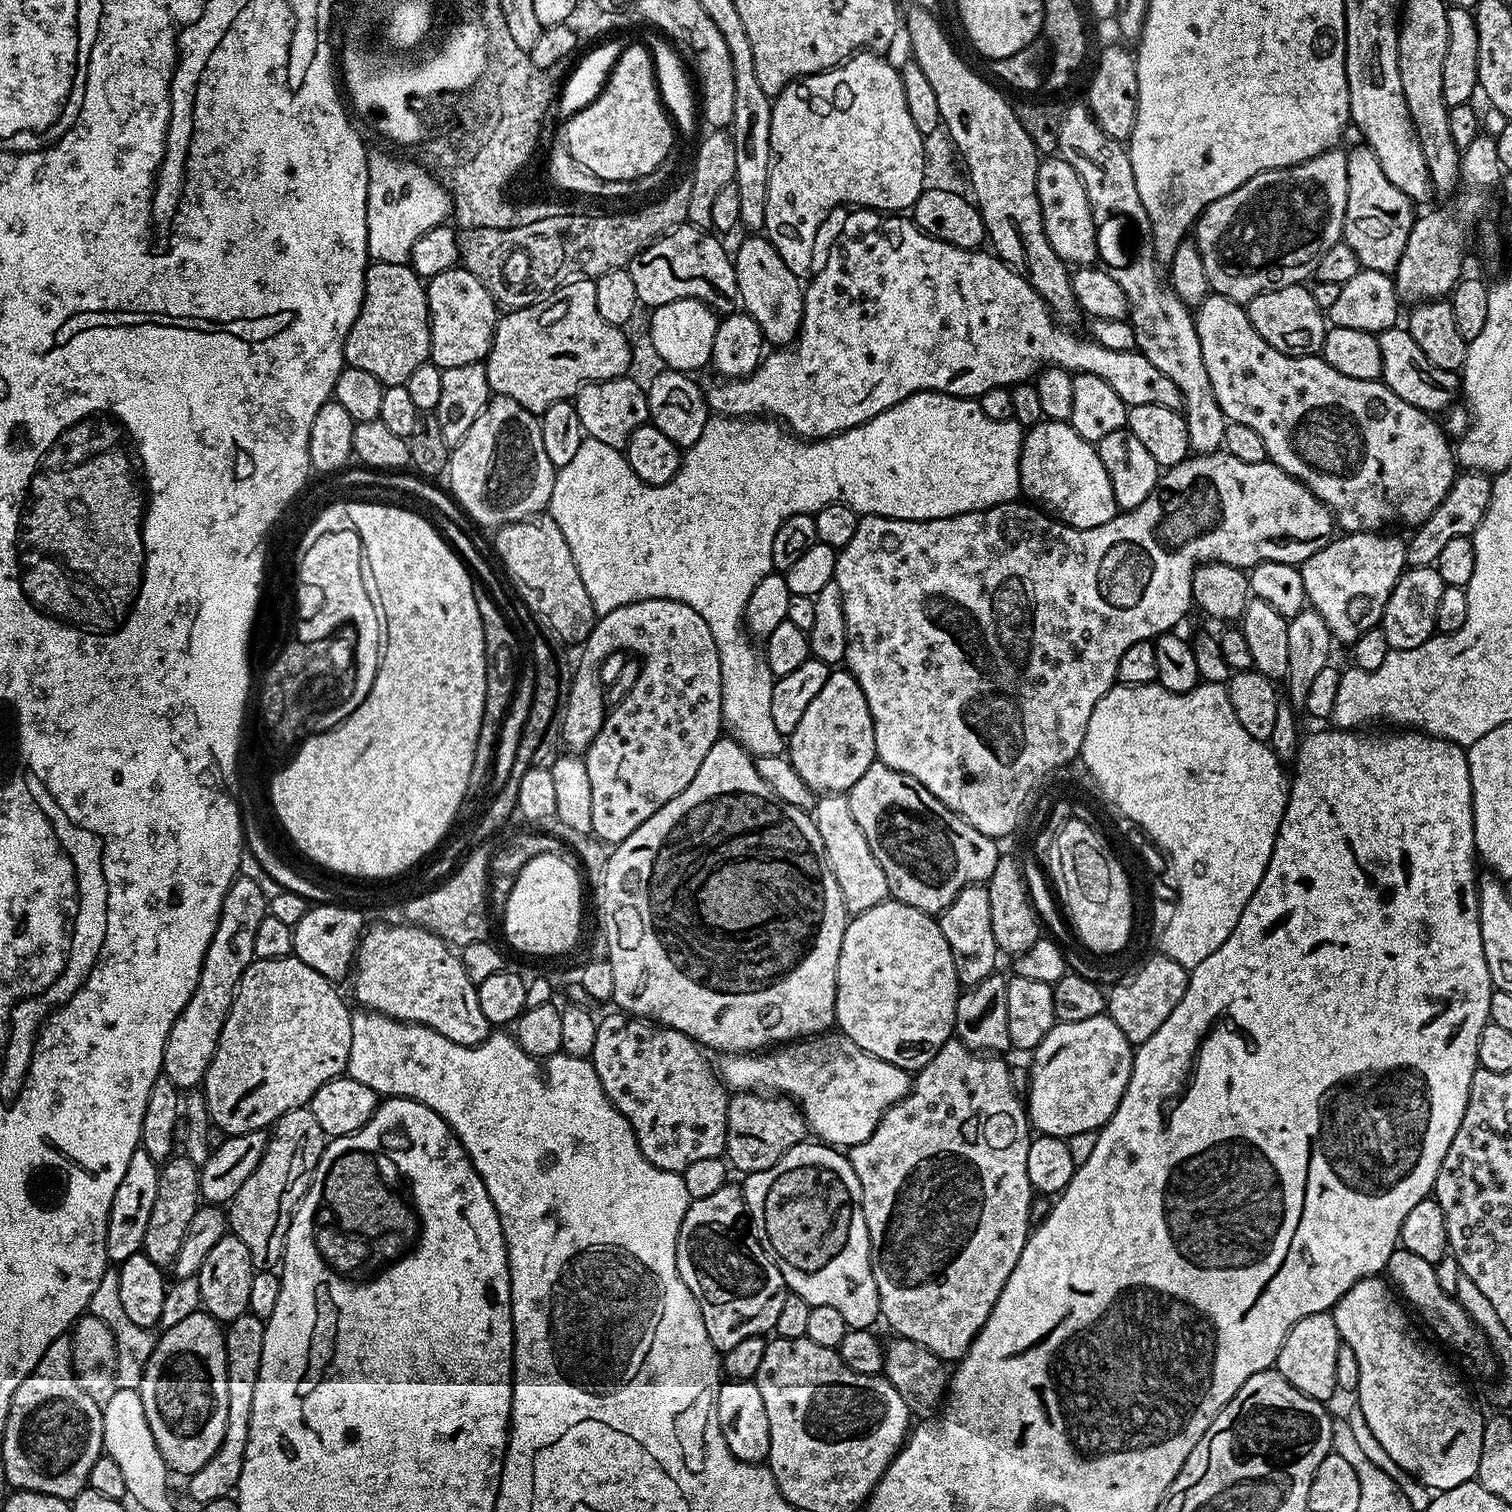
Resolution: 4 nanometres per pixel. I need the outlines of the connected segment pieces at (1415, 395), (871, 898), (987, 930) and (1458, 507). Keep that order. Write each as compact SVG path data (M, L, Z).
M1390 327L1379 333L1376 341L1382 358L1382 382L1391 392L1398 394L1402 402L1410 402L1410 406L1421 408L1429 414L1443 413L1457 403L1462 392L1461 377L1450 370L1442 370L1442 366L1434 366L1434 362L1422 354L1407 327Z
M839 792L821 795L810 815L818 826L818 835L824 843L828 865L838 882L838 890L842 890L842 902L848 913L865 912L889 899L886 874L882 866L878 866L874 850L870 850L870 842L866 842L866 834L862 834L862 826L858 826L858 821L850 810L847 795Z
M967 884L958 894L958 898L954 898L954 902L950 902L950 906L939 913L938 919L942 934L946 934L946 942L950 942L950 954L954 954L956 977L964 988L972 988L997 971L998 949L994 942L994 926L990 926L990 894L984 884Z
M1464 470L1457 475L1450 486L1450 494L1442 498L1438 510L1426 518L1415 529L1412 537L1406 540L1406 565L1410 568L1426 568L1435 565L1438 554L1446 547L1446 542L1455 536L1471 537L1477 526L1482 522L1484 511L1490 506L1492 497L1492 480L1487 475Z

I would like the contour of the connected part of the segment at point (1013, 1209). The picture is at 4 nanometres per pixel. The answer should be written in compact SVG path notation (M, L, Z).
M955 1038L947 1040L942 1050L938 1050L938 1054L934 1054L934 1058L930 1058L930 1062L926 1062L926 1066L915 1073L907 1094L894 1102L886 1114L882 1114L874 1134L870 1134L866 1142L851 1145L847 1153L862 1186L862 1210L872 1247L872 1273L878 1286L883 1323L888 1323L896 1336L904 1336L907 1340L926 1346L926 1350L945 1362L959 1361L968 1353L986 1318L990 1318L990 1310L994 1310L994 1302L998 1302L998 1294L1002 1294L1002 1286L1006 1286L1006 1278L1010 1278L1014 1266L1018 1266L1018 1258L1028 1241L1034 1189L1030 1174L1026 1174L1026 1153L1030 1151L1033 1133L1030 1131L1025 1101L1012 1084L1012 1071L1009 1061L999 1055L976 1052Z

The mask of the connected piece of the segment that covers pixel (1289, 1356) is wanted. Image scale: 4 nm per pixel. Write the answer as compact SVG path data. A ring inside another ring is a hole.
M1331 1311L1310 1314L1302 1318L1286 1334L1282 1350L1278 1354L1274 1368L1285 1376L1300 1392L1321 1402L1328 1402L1332 1392L1337 1391L1334 1378L1334 1358L1338 1358L1341 1346L1340 1331L1334 1322Z

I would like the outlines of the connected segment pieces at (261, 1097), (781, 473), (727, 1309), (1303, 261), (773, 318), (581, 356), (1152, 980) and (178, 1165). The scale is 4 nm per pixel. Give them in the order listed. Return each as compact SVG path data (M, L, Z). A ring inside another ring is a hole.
M294 954L269 960L253 959L236 987L232 1008L204 1076L202 1091L211 1123L217 1124L228 1136L267 1129L282 1114L305 1107L318 1086L345 1075L350 1058L352 1012L336 988L333 981L306 966Z
M915 392L910 398L890 406L885 412L870 418L866 423L827 436L825 440L807 441L799 436L793 436L772 418L733 418L716 414L706 422L706 430L702 430L702 438L698 438L698 442L694 442L694 446L683 453L680 469L676 471L669 484L644 484L628 465L627 455L621 449L606 446L606 442L585 438L582 446L578 446L578 451L574 453L574 458L570 458L570 462L566 462L566 466L562 466L557 471L547 511L554 518L554 522L558 522L558 530L562 530L562 538L566 538L566 546L570 546L570 554L574 554L574 566L578 566L578 574L582 574L582 586L586 586L586 594L590 594L590 602L596 613L603 614L610 610L618 610L618 606L633 604L639 600L673 600L683 602L686 606L690 606L690 610L698 610L698 614L702 614L718 646L722 674L723 727L727 731L729 728L732 731L729 732L731 739L743 746L753 757L783 756L786 752L786 737L778 734L770 711L770 694L774 677L767 664L758 655L757 649L755 652L748 645L749 637L742 627L744 608L748 604L754 586L758 586L758 582L762 582L762 578L769 575L772 543L774 534L778 534L778 526L782 526L782 522L786 522L786 518L794 514L814 514L827 504L845 504L858 514L885 516L895 520L937 520L967 512L977 512L999 504L1011 504L1021 495L1020 451L1024 445L1024 433L1025 429L1021 428L1016 420L994 422L994 418L986 418L986 414L982 414L979 399L947 396L945 392Z
M726 1183L722 1190L689 1203L682 1218L682 1226L678 1230L676 1243L678 1274L682 1282L686 1282L690 1294L694 1294L704 1319L706 1334L721 1354L728 1352L743 1339L771 1333L778 1322L778 1314L782 1311L782 1302L790 1294L784 1286L778 1266L774 1266L766 1250L762 1250L762 1246L756 1241L755 1231L749 1230L750 1221L744 1207L744 1194L737 1185L735 1188L734 1184Z
M1343 147L1329 148L1321 156L1315 156L1301 164L1295 164L1289 168L1275 168L1269 172L1260 172L1254 178L1247 180L1242 186L1238 186L1238 190L1210 202L1210 206L1204 208L1194 225L1194 241L1205 266L1209 289L1215 295L1225 296L1233 300L1235 304L1244 306L1247 305L1249 300L1253 300L1255 296L1263 292L1285 288L1291 284L1304 284L1307 281L1307 276L1311 277L1315 273L1318 262L1322 262L1322 257L1326 255L1326 250L1330 250L1330 246L1341 243L1344 234L1344 219L1346 218L1347 157L1348 153Z
M748 234L745 240L741 242L740 249L734 252L734 263L736 266L736 277L738 278L738 294L743 311L748 312L754 318L754 322L758 322L758 326L762 330L765 341L772 346L788 346L795 341L796 336L800 332L800 323L802 322L802 314L804 313L804 288L802 287L801 277L794 274L794 270L790 270L790 266L786 266L786 262L782 262L782 254L778 254L778 250L768 241L767 235L764 234Z
M592 278L569 280L557 288L545 300L519 308L513 312L505 311L497 319L496 333L487 360L483 361L489 389L495 395L505 396L527 412L542 414L554 402L572 400L582 386L595 380L613 380L625 375L632 364L632 348L617 325L606 322L598 314L598 301L594 298L596 281Z
M1155 954L1133 976L1120 980L1106 992L1106 1014L1116 1023L1118 1030L1126 1034L1126 1038L1133 1046L1139 1046L1157 1032L1170 1018L1174 1006L1182 1002L1182 994L1186 994L1189 969L1168 956Z
M182 1154L173 1155L163 1161L158 1178L158 1195L154 1198L154 1210L150 1210L150 1222L146 1222L142 1249L150 1258L150 1262L168 1266L175 1261L182 1246L182 1238L186 1238L190 1218L194 1218L196 1209L201 1207L201 1204L200 1170L197 1164L190 1162L190 1158Z

